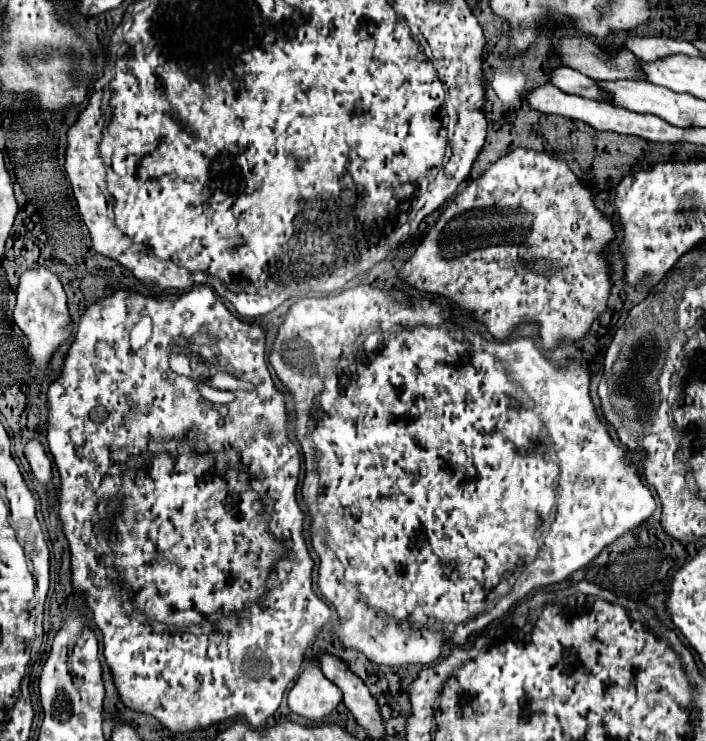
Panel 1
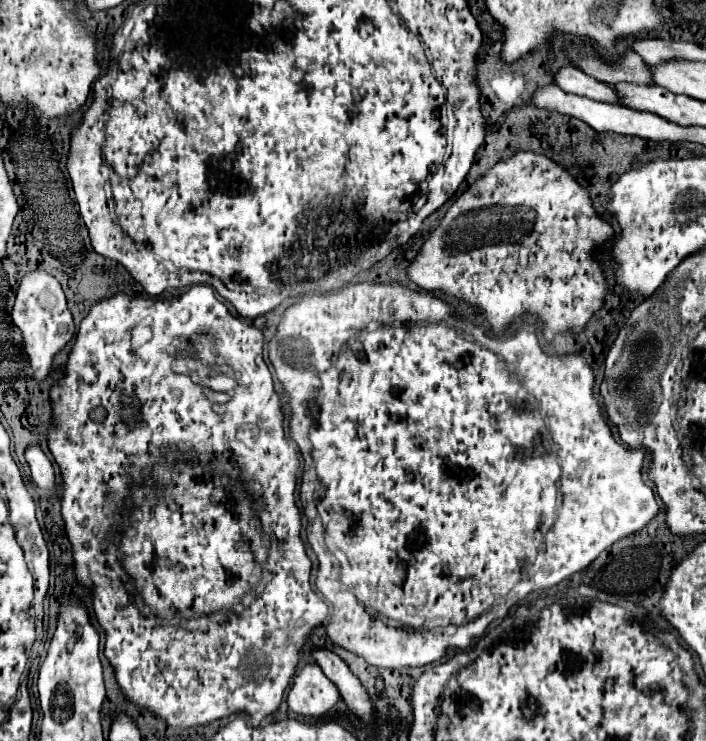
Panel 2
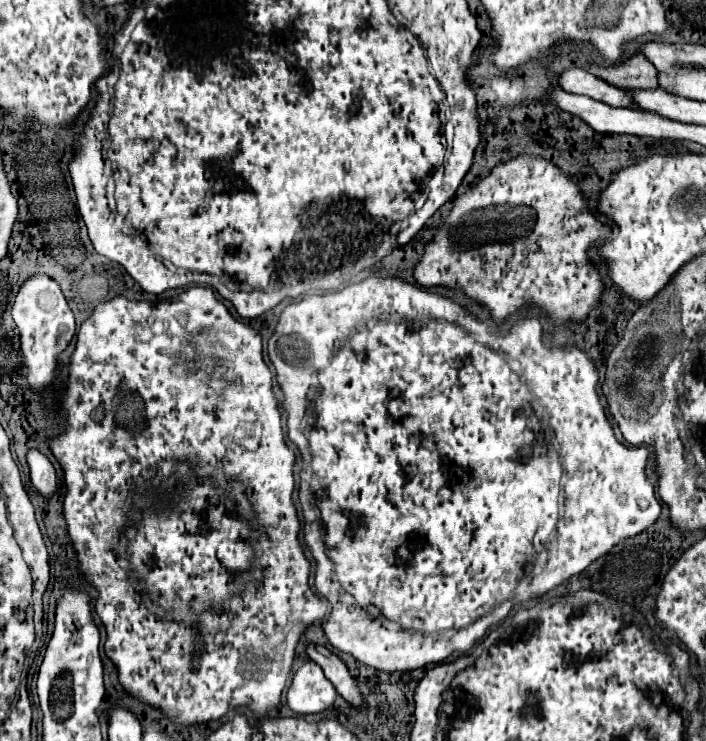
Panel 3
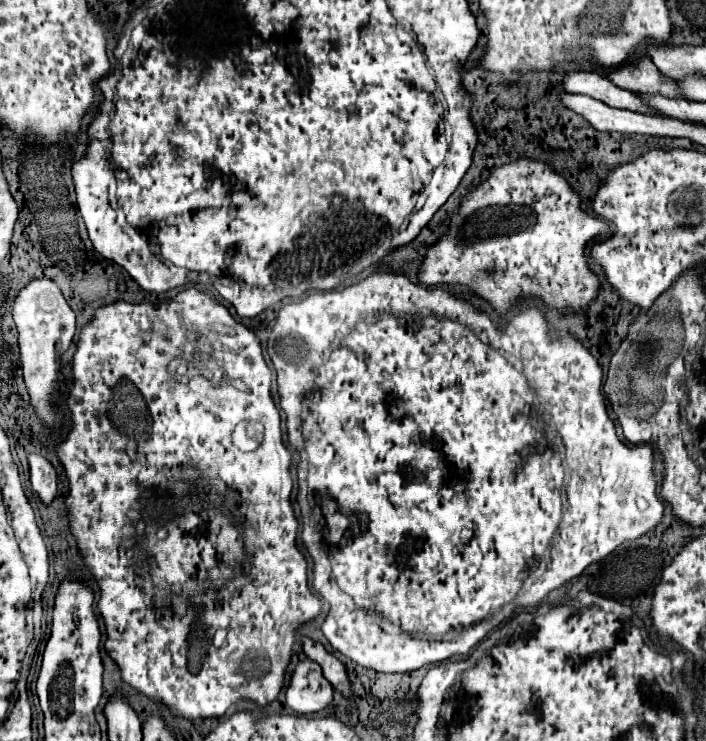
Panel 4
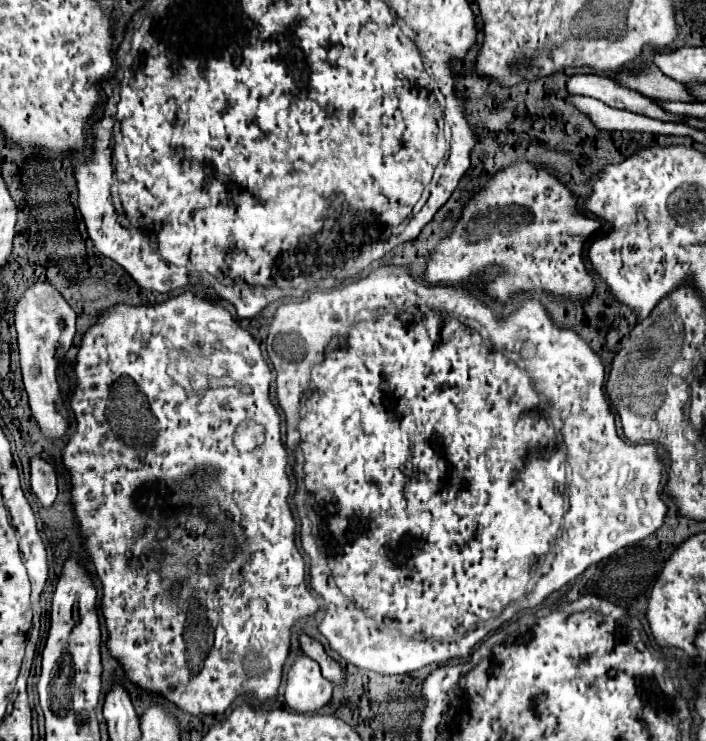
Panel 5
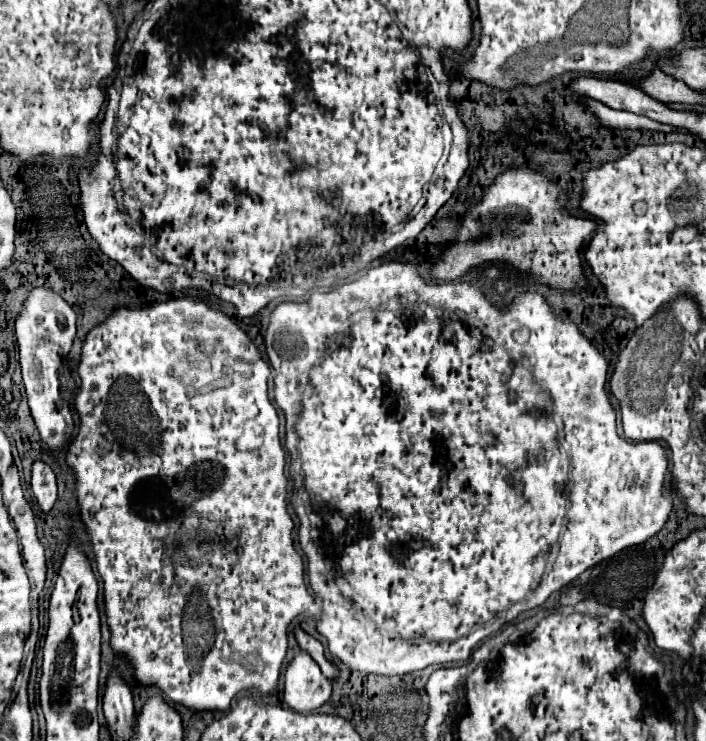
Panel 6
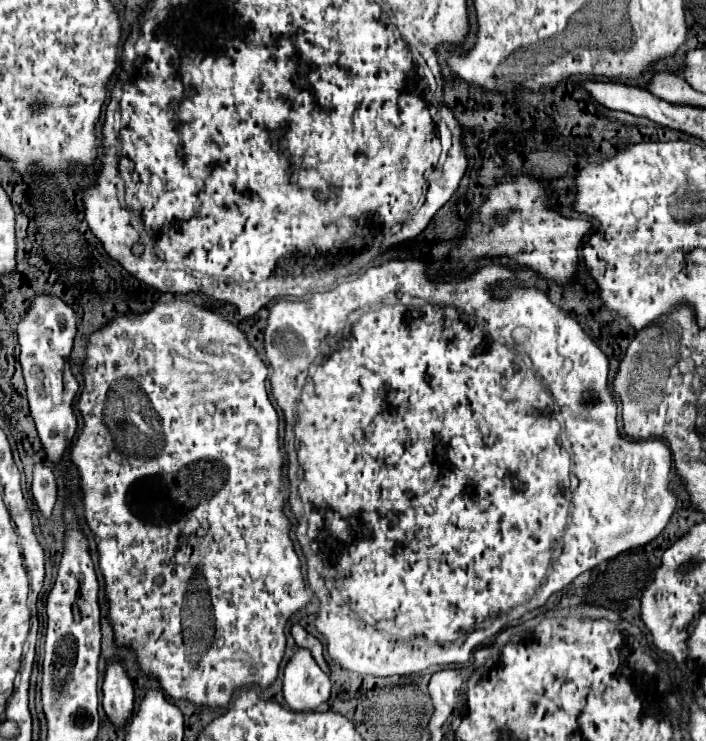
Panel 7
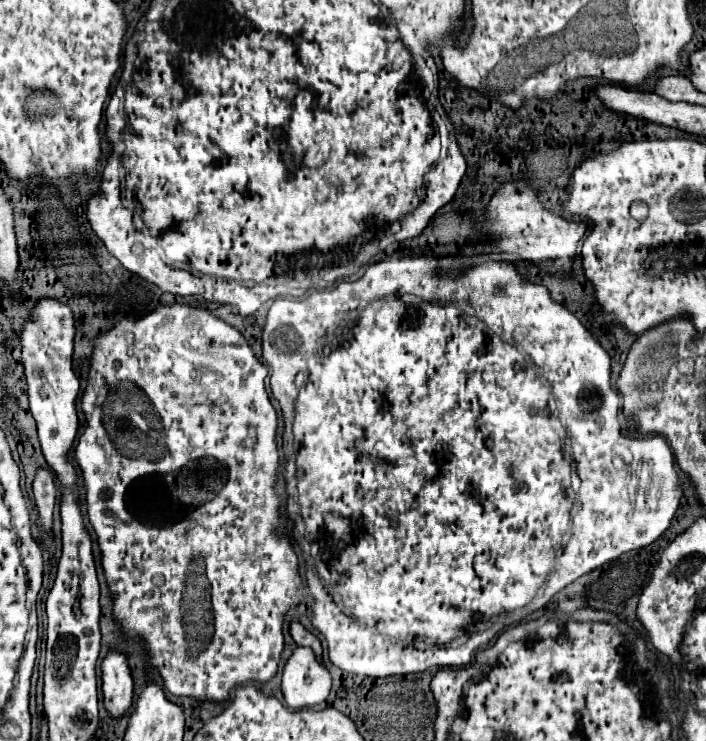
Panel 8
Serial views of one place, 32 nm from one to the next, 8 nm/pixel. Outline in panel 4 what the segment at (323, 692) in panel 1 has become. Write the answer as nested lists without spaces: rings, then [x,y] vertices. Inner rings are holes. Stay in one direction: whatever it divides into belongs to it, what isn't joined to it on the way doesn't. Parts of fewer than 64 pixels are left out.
[[[308,658],[300,660],[286,690],[286,704],[296,714],[314,714],[330,706],[332,698],[334,686],[322,676],[322,668]]]

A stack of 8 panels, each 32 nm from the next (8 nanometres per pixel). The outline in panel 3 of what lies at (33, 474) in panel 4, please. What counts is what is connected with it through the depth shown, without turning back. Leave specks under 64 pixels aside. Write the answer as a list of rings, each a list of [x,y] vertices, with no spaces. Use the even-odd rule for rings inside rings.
[[[28,450],[26,454],[28,466],[30,466],[30,480],[38,492],[42,492],[46,498],[50,498],[56,490],[56,472],[50,460],[40,450]]]

